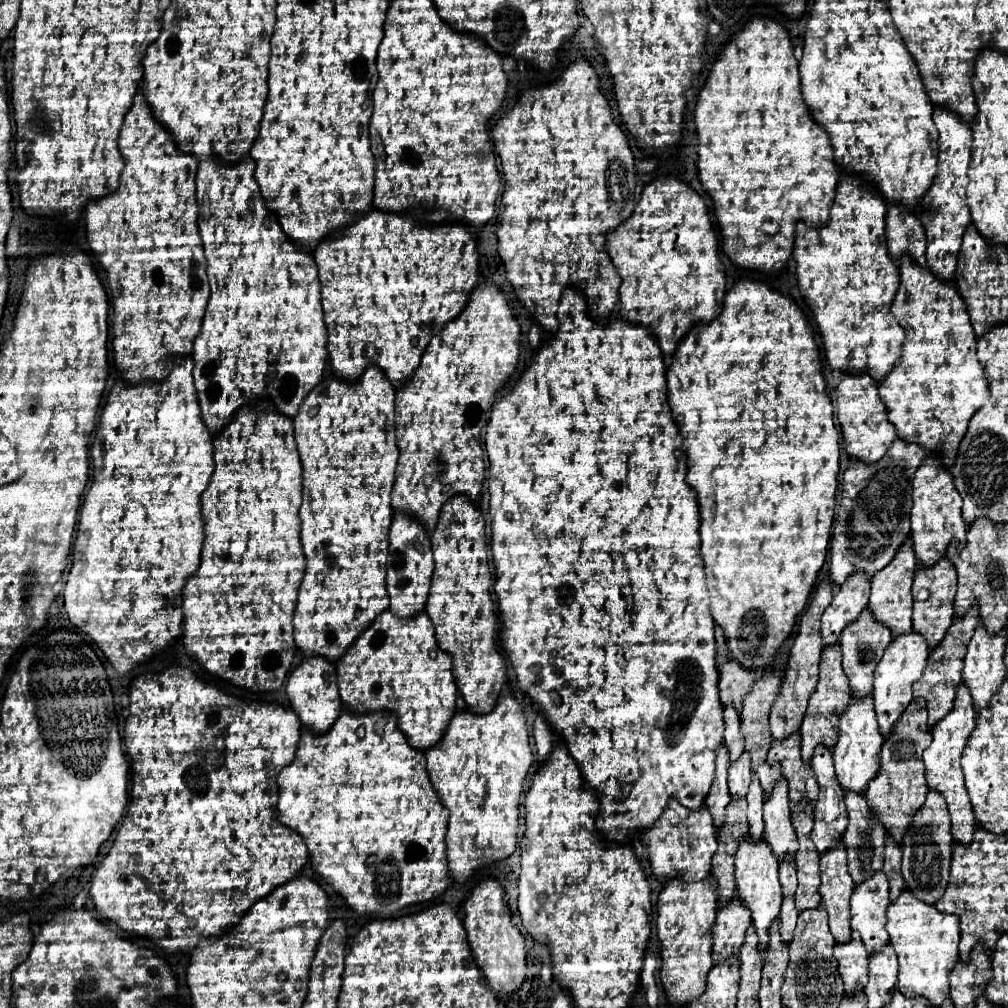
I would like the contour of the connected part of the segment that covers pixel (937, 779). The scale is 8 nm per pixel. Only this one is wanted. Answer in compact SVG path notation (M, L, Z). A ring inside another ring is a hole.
M961 682L955 692L953 710L933 726L933 742L923 752L927 786L939 790L945 796L945 802L947 802L949 814L951 814L953 840L961 842L961 844L969 844L973 840L973 828L975 828L975 816L973 816L967 788L963 784L963 772L961 772L961 764L959 764L965 742L967 742L971 730L975 728L975 714L977 714L977 710L973 708L973 698L969 696L969 688L965 688L965 682Z

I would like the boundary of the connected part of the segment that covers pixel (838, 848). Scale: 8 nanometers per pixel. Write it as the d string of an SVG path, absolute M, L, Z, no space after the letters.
M837 840L829 852L821 854L821 886L819 894L829 914L829 928L837 942L851 938L849 926L849 898L853 892L853 878L847 870L845 842Z

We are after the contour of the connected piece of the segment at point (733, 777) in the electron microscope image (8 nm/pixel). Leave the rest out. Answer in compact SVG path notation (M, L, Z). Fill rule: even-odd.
M743 752L729 766L729 792L733 796L745 796L751 782L751 758L749 752Z

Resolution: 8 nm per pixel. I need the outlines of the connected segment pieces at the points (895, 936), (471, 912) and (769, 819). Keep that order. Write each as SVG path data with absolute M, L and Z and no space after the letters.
M905 888L899 898L895 902L889 904L887 908L887 932L889 932L889 942L893 944L897 958L899 958L899 982L897 988L905 994L905 996L925 996L933 1006L941 1006L941 1002L949 996L949 980L947 974L951 972L953 964L959 960L959 920L957 916L949 916L939 912L933 904L923 904L921 900L917 900L913 896L913 892L909 892L909 888Z
M485 878L477 882L471 888L471 894L465 900L463 908L465 908L463 924L467 930L467 940L469 940L473 958L477 960L477 966L483 970L485 980L499 996L505 996L507 992L517 990L527 976L525 974L527 948L525 948L523 934L511 922L511 914L507 912L503 886L495 878Z
M781 776L765 800L765 832L763 838L771 844L777 858L783 854L797 852L797 840L795 840L795 828L791 822L791 804L787 794L785 778Z

